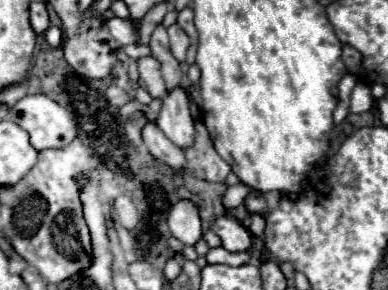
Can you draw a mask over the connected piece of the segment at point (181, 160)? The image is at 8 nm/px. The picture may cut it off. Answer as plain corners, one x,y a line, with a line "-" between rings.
147,122
147,124
143,126
141,138
143,138
145,148
149,150
149,154
151,154
155,160
159,160
159,162
163,162
163,164
167,164
167,166
171,166
171,168
175,168
175,170
185,168
185,162
187,162
187,160
185,160
183,150
177,148
171,140
167,140
167,136
157,128
155,122

